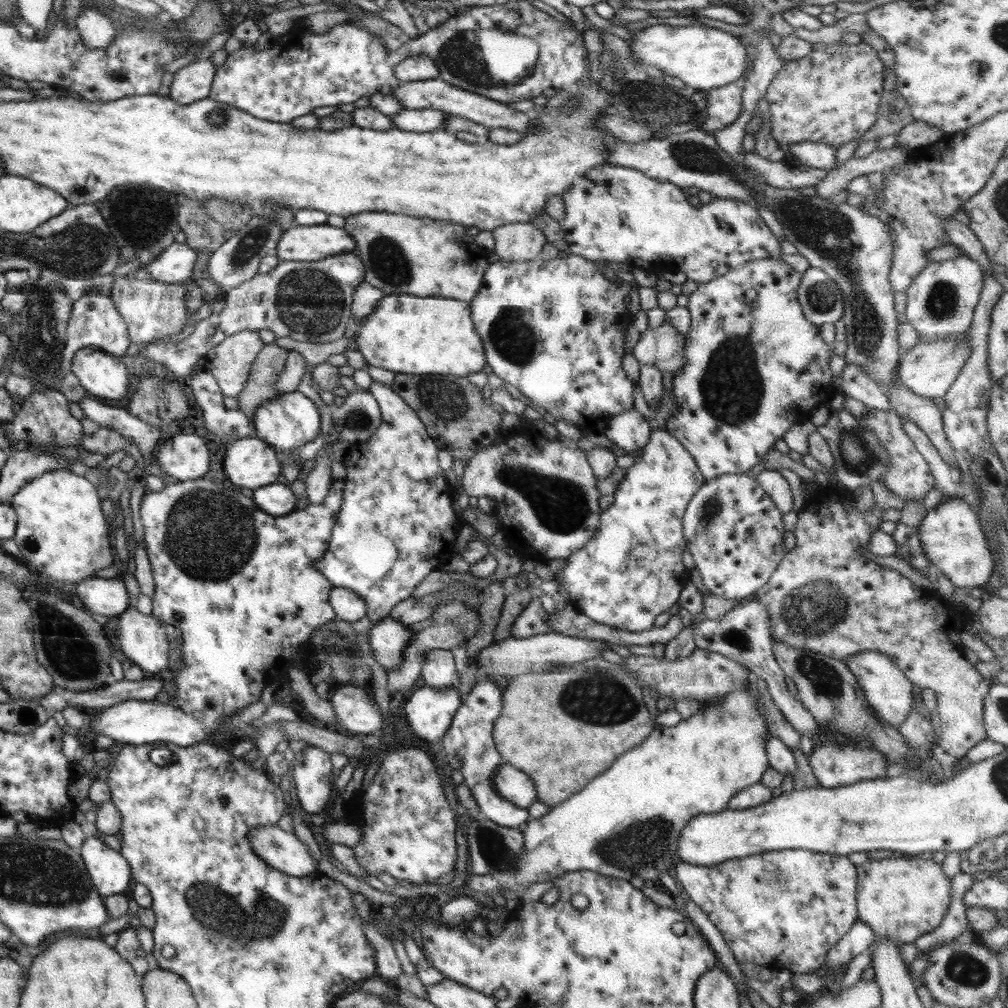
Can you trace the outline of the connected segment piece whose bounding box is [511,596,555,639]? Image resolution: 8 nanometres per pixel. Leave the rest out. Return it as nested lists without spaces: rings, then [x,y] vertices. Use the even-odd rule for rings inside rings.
[[[533,596],[527,607],[515,619],[512,625],[511,636],[519,639],[554,632],[555,630],[549,623],[549,616],[541,605],[540,597]]]

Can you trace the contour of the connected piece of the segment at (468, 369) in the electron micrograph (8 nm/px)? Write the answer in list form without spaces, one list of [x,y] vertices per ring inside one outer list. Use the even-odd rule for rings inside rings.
[[[383,296],[356,334],[356,348],[372,366],[395,373],[466,377],[483,370],[484,346],[470,316],[470,303],[441,296]]]

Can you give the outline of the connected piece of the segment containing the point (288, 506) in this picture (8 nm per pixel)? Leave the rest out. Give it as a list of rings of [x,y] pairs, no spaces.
[[[278,482],[254,490],[252,499],[260,510],[272,516],[291,513],[297,503],[291,488]]]

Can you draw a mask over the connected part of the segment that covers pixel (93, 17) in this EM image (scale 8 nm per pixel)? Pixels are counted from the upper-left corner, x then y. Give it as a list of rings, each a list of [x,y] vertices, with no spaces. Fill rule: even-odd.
[[[86,8],[78,15],[76,27],[88,48],[106,48],[114,40],[110,19],[96,8]]]

